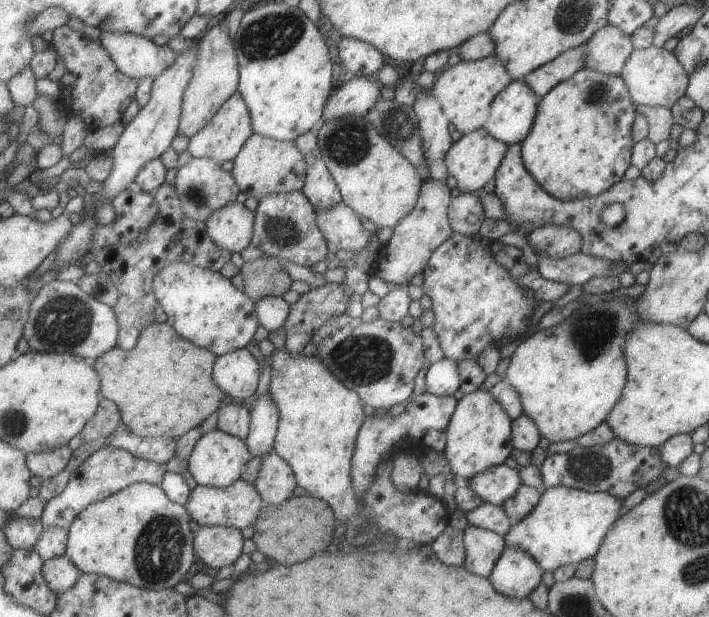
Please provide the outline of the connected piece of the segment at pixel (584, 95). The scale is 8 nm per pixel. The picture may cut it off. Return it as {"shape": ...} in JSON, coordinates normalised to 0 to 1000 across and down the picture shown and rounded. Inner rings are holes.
{"shape":[[[831,110],[814,113],[808,123],[783,136],[762,157],[750,211],[733,232],[739,269],[763,305],[787,324],[842,318],[880,290],[882,276],[889,269],[894,185],[896,170],[890,167],[886,146],[873,122],[848,120]]]}

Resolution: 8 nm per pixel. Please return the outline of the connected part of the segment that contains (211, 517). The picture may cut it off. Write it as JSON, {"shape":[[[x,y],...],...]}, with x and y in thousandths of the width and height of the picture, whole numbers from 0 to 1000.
{"shape":[[[339,776],[322,791],[278,786],[272,793],[269,810],[267,810],[262,823],[267,827],[271,843],[281,853],[313,851],[346,859],[346,856],[361,851],[375,820],[377,817],[368,806],[367,797],[362,796],[360,784],[351,784],[351,781]]]}

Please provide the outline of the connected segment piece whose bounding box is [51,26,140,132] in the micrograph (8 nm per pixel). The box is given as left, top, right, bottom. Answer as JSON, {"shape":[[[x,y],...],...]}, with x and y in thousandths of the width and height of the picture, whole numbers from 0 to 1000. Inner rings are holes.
{"shape":[[[100,42],[80,45],[72,71],[78,75],[93,112],[82,133],[85,156],[80,164],[89,172],[87,180],[94,188],[114,188],[127,214],[169,198],[188,159],[192,159],[197,130],[183,126],[168,113],[142,63],[106,52]]]}

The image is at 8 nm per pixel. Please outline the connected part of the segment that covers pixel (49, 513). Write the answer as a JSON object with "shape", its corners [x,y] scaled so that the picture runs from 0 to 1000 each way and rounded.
{"shape":[[[147,724],[131,734],[113,760],[100,767],[97,788],[83,804],[66,814],[66,823],[58,840],[62,856],[83,853],[83,856],[99,857],[111,833],[120,823],[126,823],[128,817],[150,810],[154,804],[168,799],[173,791],[193,781],[227,786],[233,768],[236,768],[236,755],[210,749],[210,746],[199,746],[171,726]]]}

